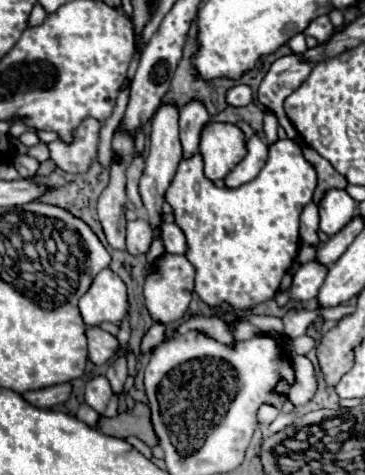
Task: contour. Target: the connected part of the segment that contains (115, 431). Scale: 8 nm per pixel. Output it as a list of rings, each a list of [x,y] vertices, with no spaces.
[[[136,402],[134,410],[122,412],[116,418],[100,418],[98,428],[114,438],[126,440],[128,436],[136,436],[150,448],[158,446],[158,436],[150,420],[150,406],[144,402]]]

